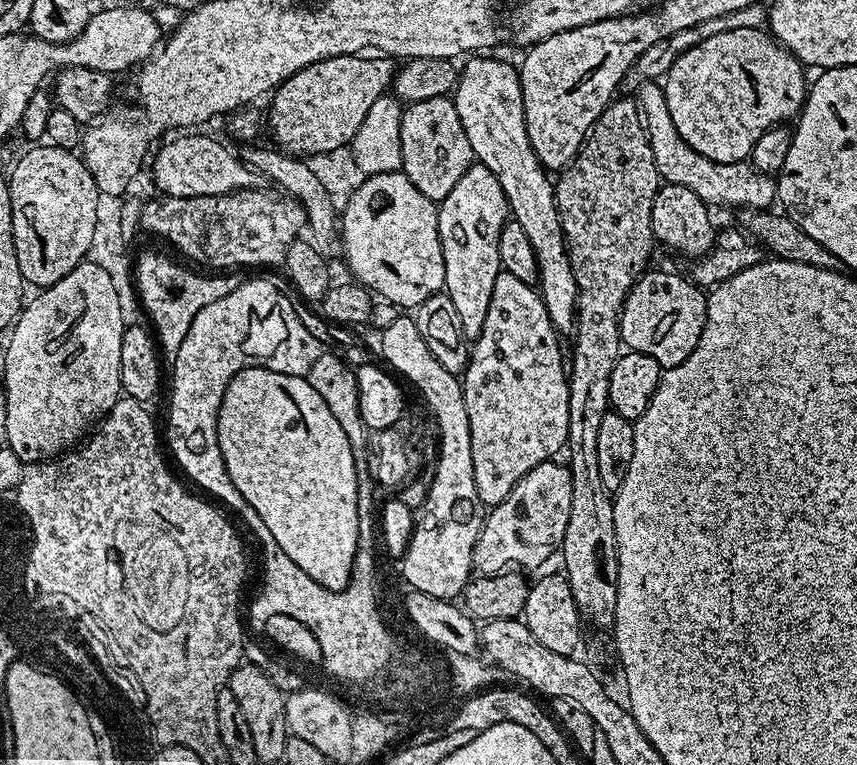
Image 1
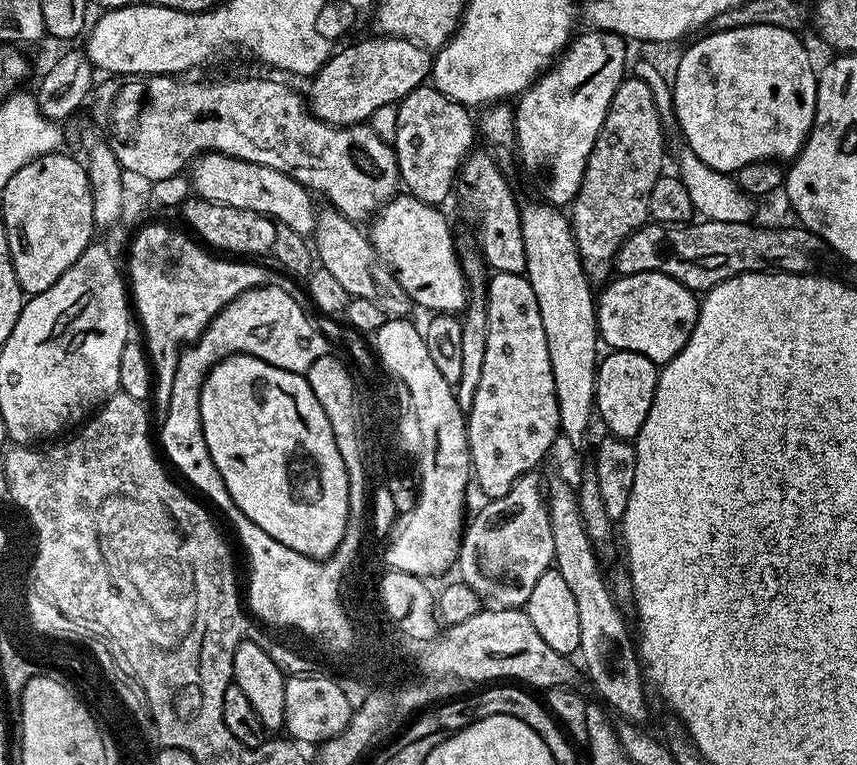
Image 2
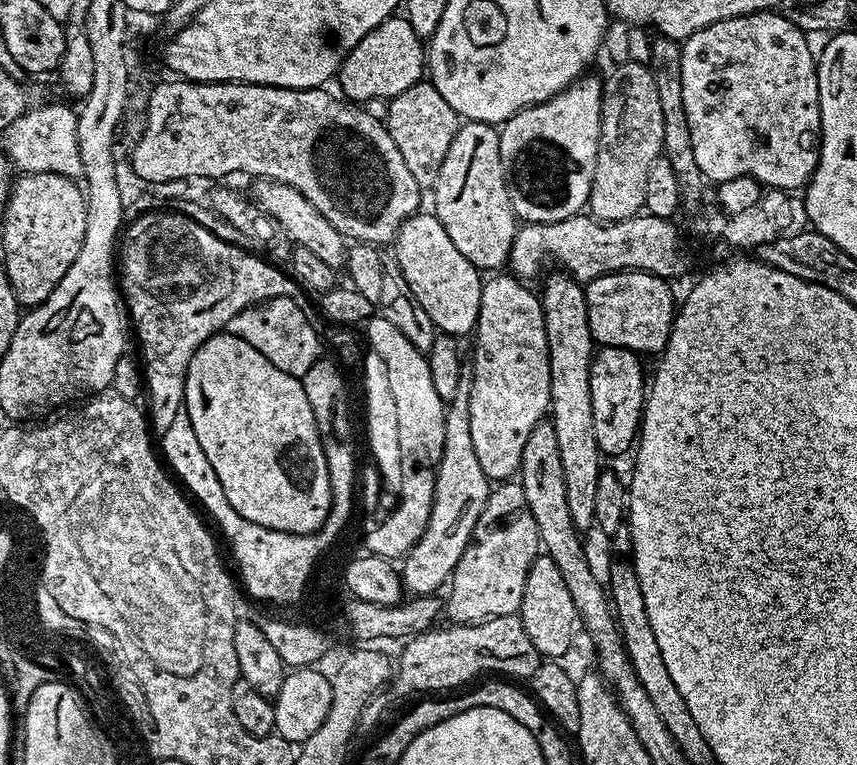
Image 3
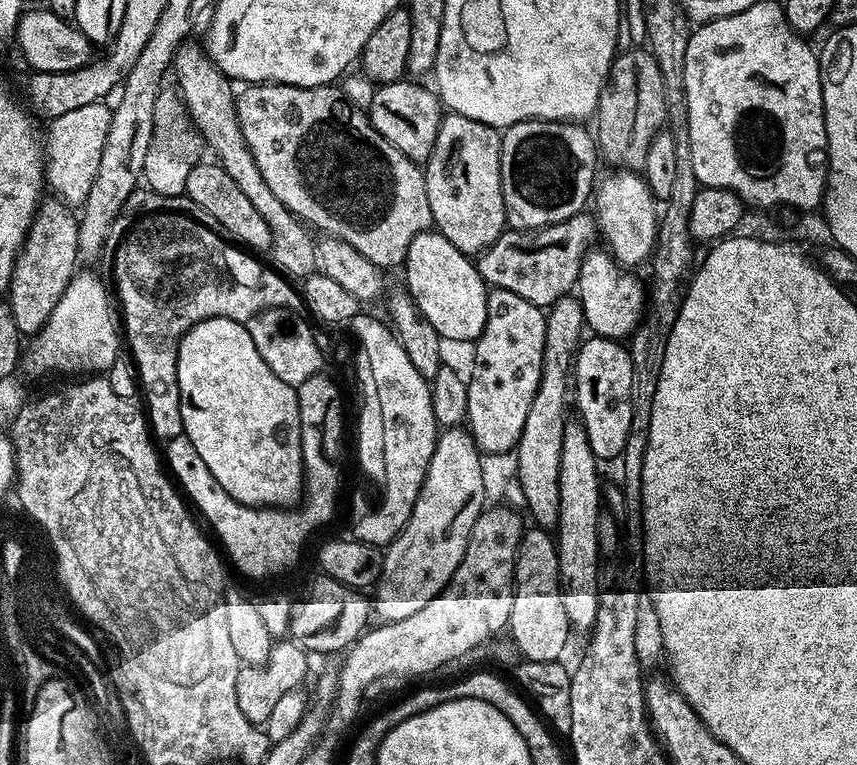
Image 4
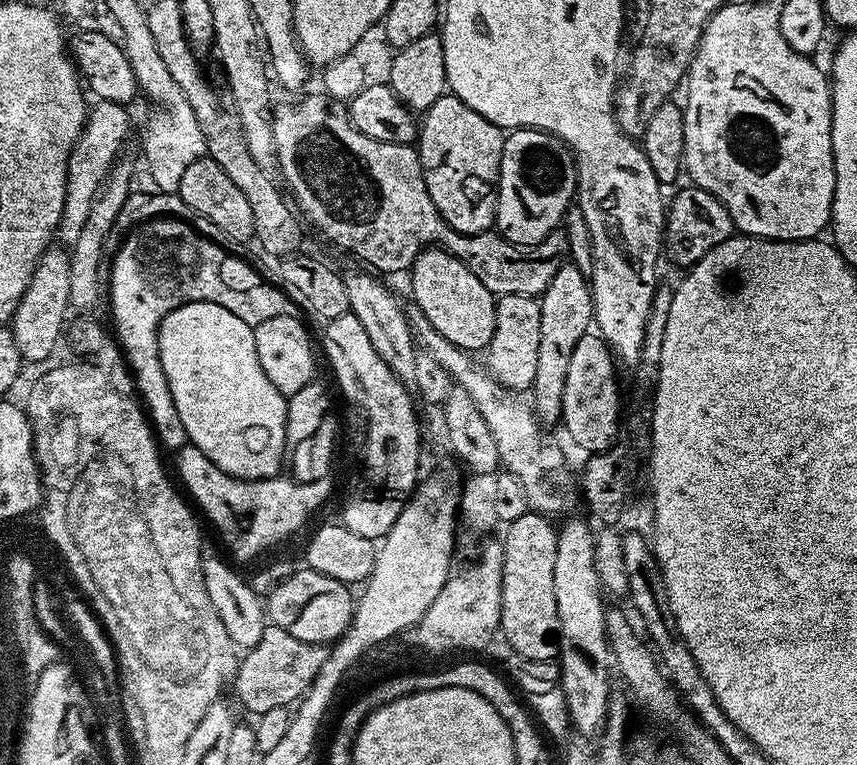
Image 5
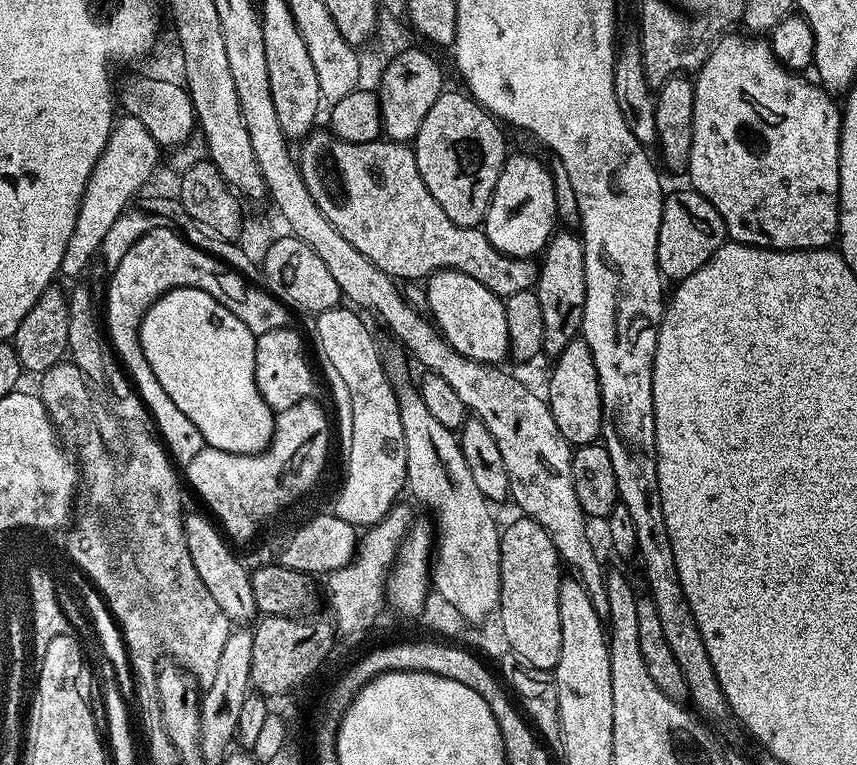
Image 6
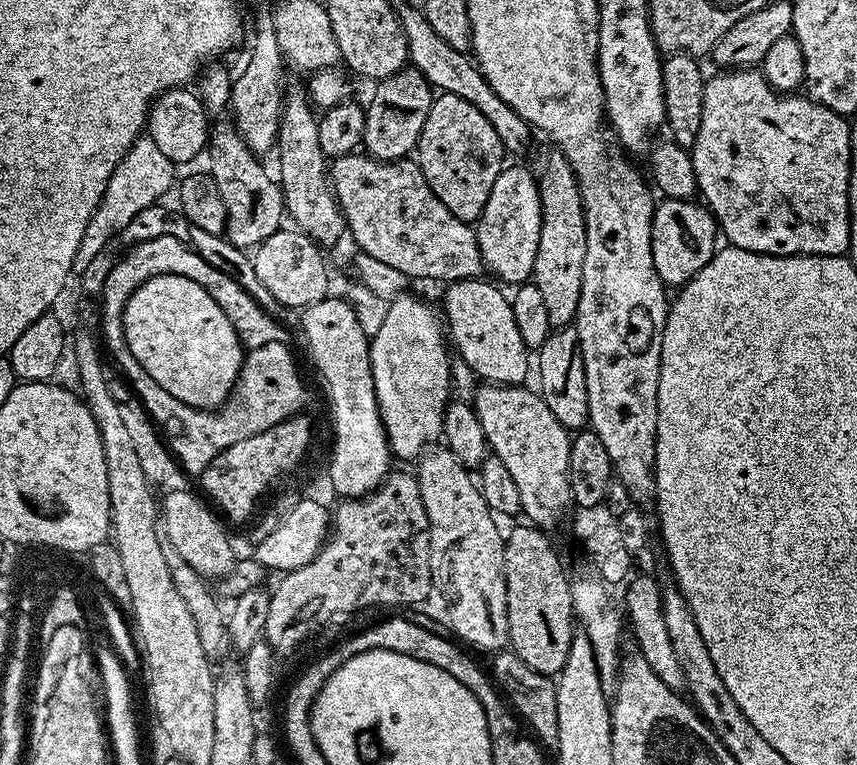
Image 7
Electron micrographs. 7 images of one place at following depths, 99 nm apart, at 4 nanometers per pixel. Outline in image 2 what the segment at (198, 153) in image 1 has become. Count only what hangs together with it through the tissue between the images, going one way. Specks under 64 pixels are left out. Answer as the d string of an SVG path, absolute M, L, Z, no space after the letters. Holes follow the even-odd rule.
M206 152L192 161L190 183L191 191L201 200L234 206L238 210L254 210L269 220L275 220L277 225L290 226L291 230L305 238L311 237L316 231L318 206L313 193L282 170L258 166L254 162L246 162L221 152Z

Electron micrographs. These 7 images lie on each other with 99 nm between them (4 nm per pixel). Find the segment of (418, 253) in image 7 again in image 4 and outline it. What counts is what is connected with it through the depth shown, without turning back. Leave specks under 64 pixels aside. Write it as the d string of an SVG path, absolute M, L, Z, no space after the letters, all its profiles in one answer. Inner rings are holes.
M253 84L243 90L245 92L241 91L236 98L236 117L254 156L254 162L258 162L258 170L262 170L262 178L266 178L270 190L274 190L274 195L305 224L313 229L321 228L321 233L336 236L342 242L350 242L350 246L354 246L354 250L358 250L358 254L370 258L370 262L374 262L374 266L378 266L382 270L399 269L410 250L410 242L414 242L414 238L418 238L418 234L429 231L433 227L430 198L426 198L424 173L417 164L410 158L406 158L406 154L402 154L402 150L398 150L398 146L390 146L390 142L386 142L386 138L382 138L382 134L378 134L378 130L374 130L374 126L368 121L367 111L348 100L340 86L323 84L317 88L299 88L289 84ZM585 210L545 228L506 230L479 254L475 265L485 284L510 290L510 294L518 294L518 298L526 298L526 302L547 310L552 307L552 301L575 289L578 270L592 246L588 244L595 240L598 240L596 218Z

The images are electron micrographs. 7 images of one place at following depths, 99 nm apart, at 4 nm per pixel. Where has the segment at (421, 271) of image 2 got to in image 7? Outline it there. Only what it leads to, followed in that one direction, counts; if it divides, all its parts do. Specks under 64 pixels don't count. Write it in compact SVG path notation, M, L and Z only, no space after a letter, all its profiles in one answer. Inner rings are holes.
M477 278L458 280L445 287L448 289L444 292L442 316L446 321L446 332L455 351L456 348L460 351L461 358L481 376L481 381L520 386L527 381L524 379L528 376L530 349L522 342L522 334L518 334L511 299L492 284Z

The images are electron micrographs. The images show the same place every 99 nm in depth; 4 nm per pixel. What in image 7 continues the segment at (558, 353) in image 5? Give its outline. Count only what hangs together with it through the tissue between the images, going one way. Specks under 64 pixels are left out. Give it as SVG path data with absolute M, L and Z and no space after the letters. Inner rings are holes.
M551 151L542 153L536 160L536 168L534 167L542 206L542 230L538 238L538 254L534 258L530 280L538 286L542 294L553 329L558 329L569 327L576 319L578 298L582 294L582 262L586 262L586 218L584 217L584 203L580 197L580 184L576 180L570 162L564 157L563 152Z

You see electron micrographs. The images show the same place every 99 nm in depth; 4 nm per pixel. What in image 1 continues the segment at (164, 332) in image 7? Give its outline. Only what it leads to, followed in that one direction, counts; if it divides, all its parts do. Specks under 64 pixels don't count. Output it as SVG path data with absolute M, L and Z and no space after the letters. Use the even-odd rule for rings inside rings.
M244 368L226 386L226 394L222 398L222 406L216 415L216 437L218 446L222 450L222 458L226 470L229 471L229 478L237 487L238 494L242 494L246 502L254 508L270 534L274 536L278 546L285 551L287 557L300 566L302 570L314 578L314 581L331 591L342 591L346 588L351 577L352 563L355 560L356 547L360 545L358 538L358 478L356 477L356 459L350 446L350 438L346 438L346 430L338 426L338 418L330 414L330 406L322 402L322 397L318 395L318 390L310 386L310 382L303 376L291 376L290 374L278 374L274 370L265 368Z

